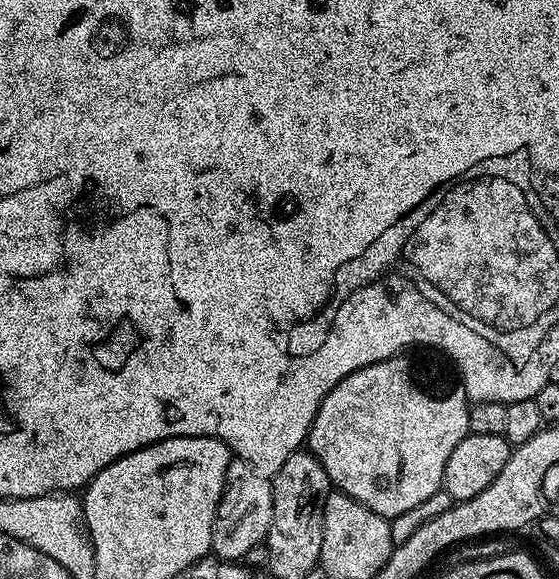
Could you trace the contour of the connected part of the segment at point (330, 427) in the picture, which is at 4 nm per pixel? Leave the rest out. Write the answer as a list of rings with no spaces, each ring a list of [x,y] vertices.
[[[393,356],[372,366],[364,366],[348,374],[348,378],[336,382],[336,386],[328,390],[324,402],[320,402],[320,410],[312,422],[308,437],[308,451],[318,459],[320,466],[324,466],[331,485],[368,506],[368,510],[387,518],[404,514],[404,510],[420,506],[424,498],[432,498],[432,494],[439,492],[448,457],[452,455],[452,450],[456,450],[456,442],[470,432],[470,404],[466,394],[459,394],[442,404],[440,434],[432,436],[432,446],[426,448],[424,454],[422,450],[416,454],[398,454],[398,410],[370,414],[368,404],[372,404],[374,398],[350,400],[346,394],[346,390],[398,390],[398,374],[406,374],[406,364]]]

